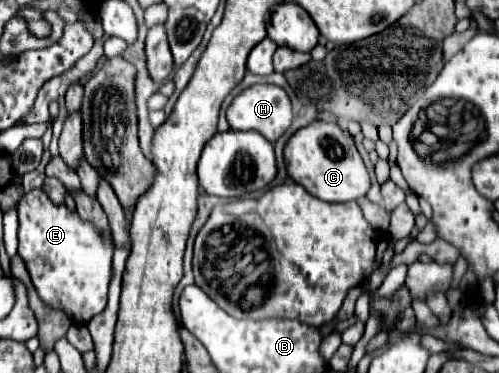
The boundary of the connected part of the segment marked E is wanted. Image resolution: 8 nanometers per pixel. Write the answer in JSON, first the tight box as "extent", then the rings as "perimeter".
{"extent":[18,190,114,322],"perimeter":[[[44,190],[26,192],[18,204],[18,256],[24,260],[38,296],[52,308],[64,310],[76,322],[88,322],[104,312],[112,278],[114,242],[66,206],[56,206]]]}

